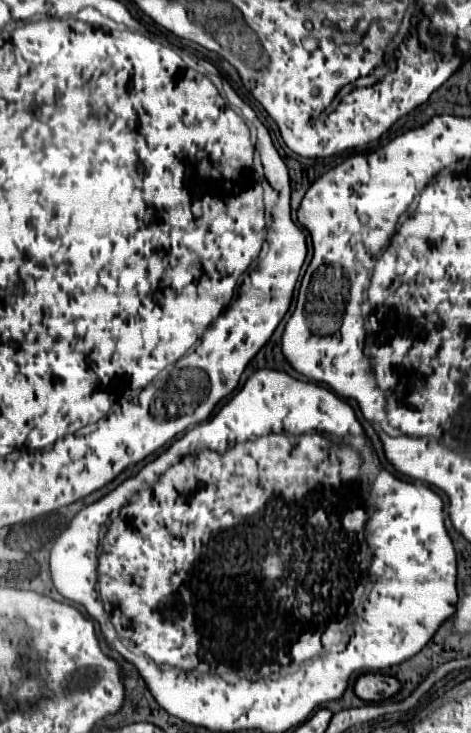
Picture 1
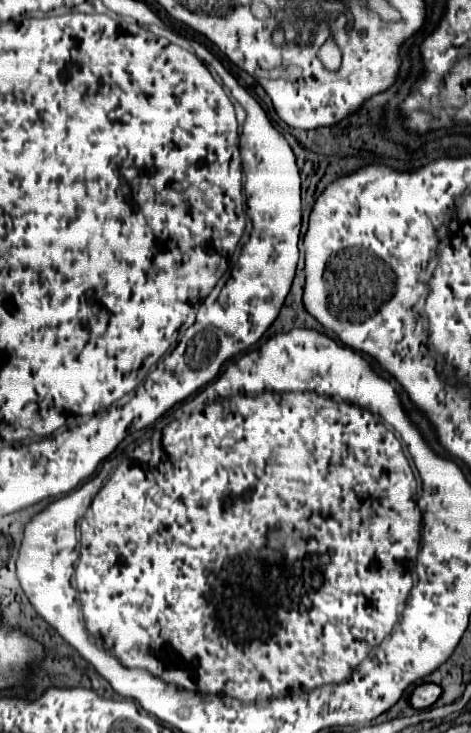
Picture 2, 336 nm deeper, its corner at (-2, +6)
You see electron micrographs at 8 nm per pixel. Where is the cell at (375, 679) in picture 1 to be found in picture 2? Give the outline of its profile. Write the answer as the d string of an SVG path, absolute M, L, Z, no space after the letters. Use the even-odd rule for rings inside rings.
M421 683L413 689L413 693L409 695L409 705L415 709L425 709L431 707L441 695L441 687L435 683Z

